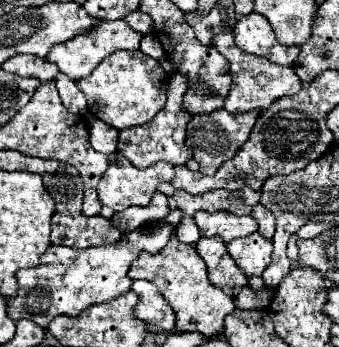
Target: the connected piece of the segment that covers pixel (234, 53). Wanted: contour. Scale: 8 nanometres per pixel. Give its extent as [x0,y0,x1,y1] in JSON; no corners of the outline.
[213,32,303,114]

